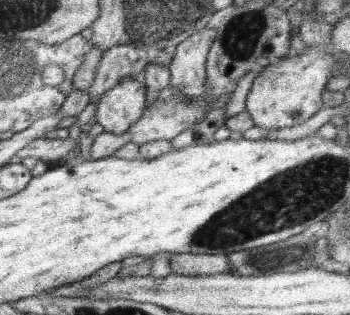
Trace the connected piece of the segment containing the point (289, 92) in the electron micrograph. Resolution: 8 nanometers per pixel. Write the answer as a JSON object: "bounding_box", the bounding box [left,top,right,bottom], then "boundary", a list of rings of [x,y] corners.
{"bounding_box":[246,47,334,129],"boundary":[[[307,47],[301,54],[291,52],[259,70],[246,97],[246,110],[255,126],[278,129],[300,125],[323,107],[322,94],[330,81],[334,58],[323,49]]]}

